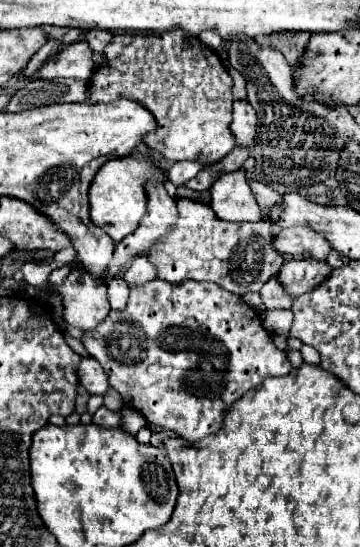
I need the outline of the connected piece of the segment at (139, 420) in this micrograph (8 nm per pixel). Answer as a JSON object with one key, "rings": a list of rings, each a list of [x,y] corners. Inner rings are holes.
{"rings":[[[130,405],[122,407],[122,409],[120,409],[120,415],[122,415],[122,427],[124,427],[126,433],[130,433],[132,437],[136,437],[138,429],[146,425],[146,419],[144,419],[134,407],[130,407]]]}

